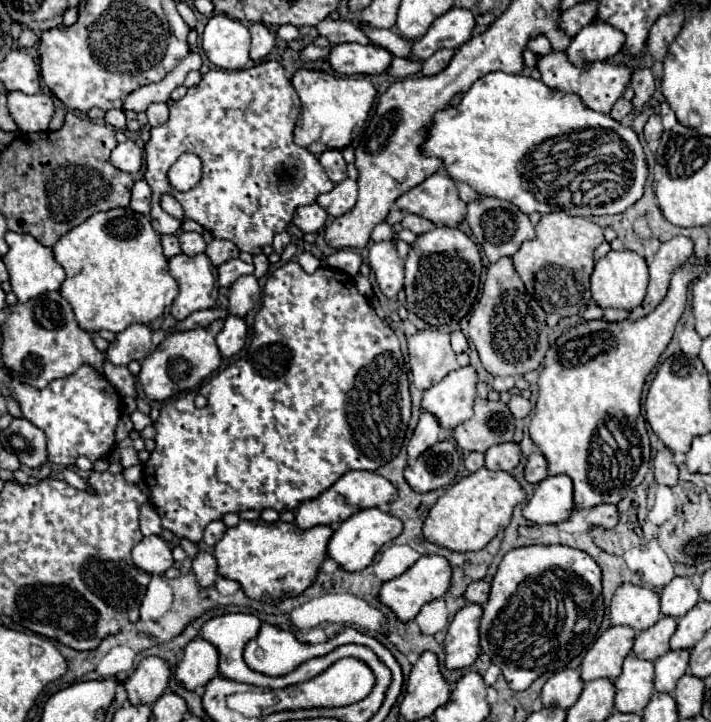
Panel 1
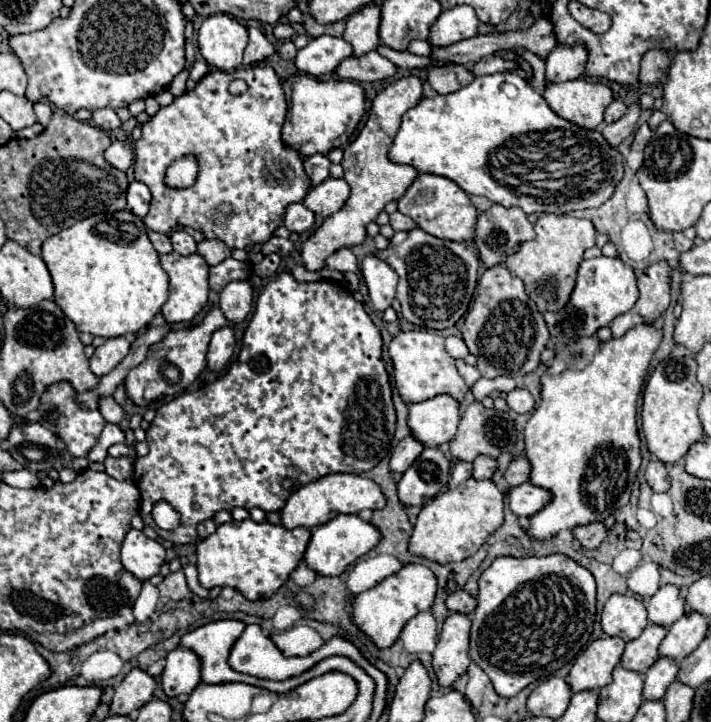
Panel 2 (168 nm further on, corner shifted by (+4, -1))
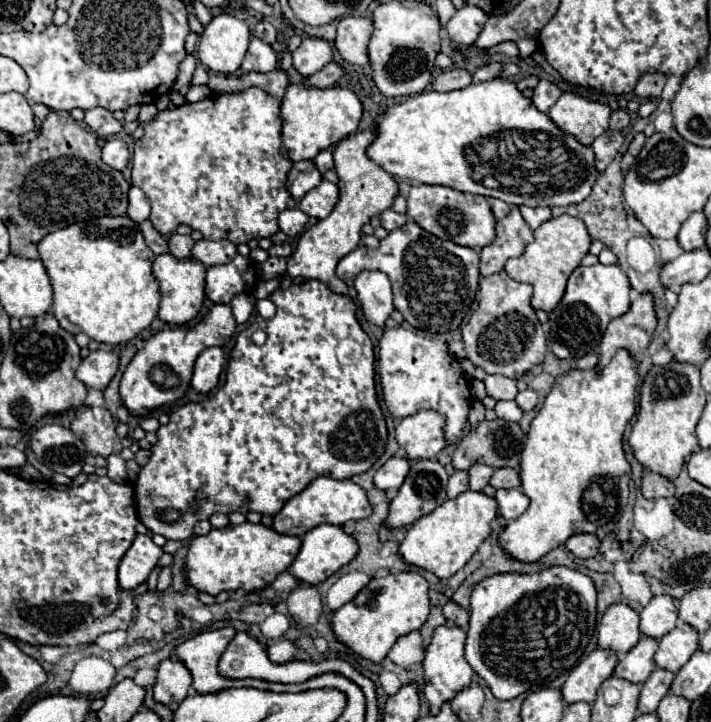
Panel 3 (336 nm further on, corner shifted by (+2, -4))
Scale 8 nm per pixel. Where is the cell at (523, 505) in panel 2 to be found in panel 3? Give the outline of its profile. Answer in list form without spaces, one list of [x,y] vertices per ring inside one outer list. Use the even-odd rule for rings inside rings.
[[[497,490],[495,502],[499,516],[505,520],[515,520],[529,506],[529,498],[521,490]]]

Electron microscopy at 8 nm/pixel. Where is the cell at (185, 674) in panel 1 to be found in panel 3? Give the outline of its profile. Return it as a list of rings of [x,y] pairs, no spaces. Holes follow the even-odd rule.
[[[163,660],[157,668],[157,682],[153,686],[153,698],[155,702],[161,702],[165,706],[179,704],[191,688],[191,674],[179,660]]]

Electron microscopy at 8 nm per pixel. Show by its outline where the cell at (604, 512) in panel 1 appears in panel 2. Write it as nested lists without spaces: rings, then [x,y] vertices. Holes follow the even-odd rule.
[[[593,521],[591,525],[579,525],[573,529],[575,537],[579,543],[587,549],[595,549],[605,537],[607,537],[607,527],[601,521]]]

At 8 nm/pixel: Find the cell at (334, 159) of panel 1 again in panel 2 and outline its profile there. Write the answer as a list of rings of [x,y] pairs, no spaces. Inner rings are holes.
[[[317,153],[311,157],[305,157],[305,171],[311,177],[313,185],[319,185],[325,179],[329,179],[329,167],[331,167],[331,161],[325,155]]]

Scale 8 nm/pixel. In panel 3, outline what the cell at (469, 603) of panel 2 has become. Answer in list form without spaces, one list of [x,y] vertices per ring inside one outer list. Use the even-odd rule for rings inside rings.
[[[447,602],[445,606],[443,606],[443,616],[447,618],[447,622],[449,624],[455,624],[455,626],[459,626],[459,628],[467,628],[467,622],[469,622],[469,614],[459,606],[459,604],[455,604],[455,602]]]

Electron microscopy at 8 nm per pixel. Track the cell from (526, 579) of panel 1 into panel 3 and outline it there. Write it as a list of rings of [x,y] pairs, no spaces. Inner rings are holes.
[[[551,566],[551,568],[545,568],[545,570],[537,572],[537,574],[495,574],[491,578],[485,578],[471,592],[471,610],[469,610],[465,658],[471,664],[471,668],[487,682],[489,690],[493,692],[493,696],[497,700],[513,700],[519,694],[527,692],[527,690],[545,688],[557,676],[561,676],[563,672],[569,672],[579,662],[579,658],[583,656],[583,650],[585,650],[585,646],[589,644],[589,640],[591,640],[591,636],[595,632],[595,604],[597,604],[597,592],[595,592],[595,584],[591,582],[591,578],[577,572],[577,570],[571,570],[567,566]]]

